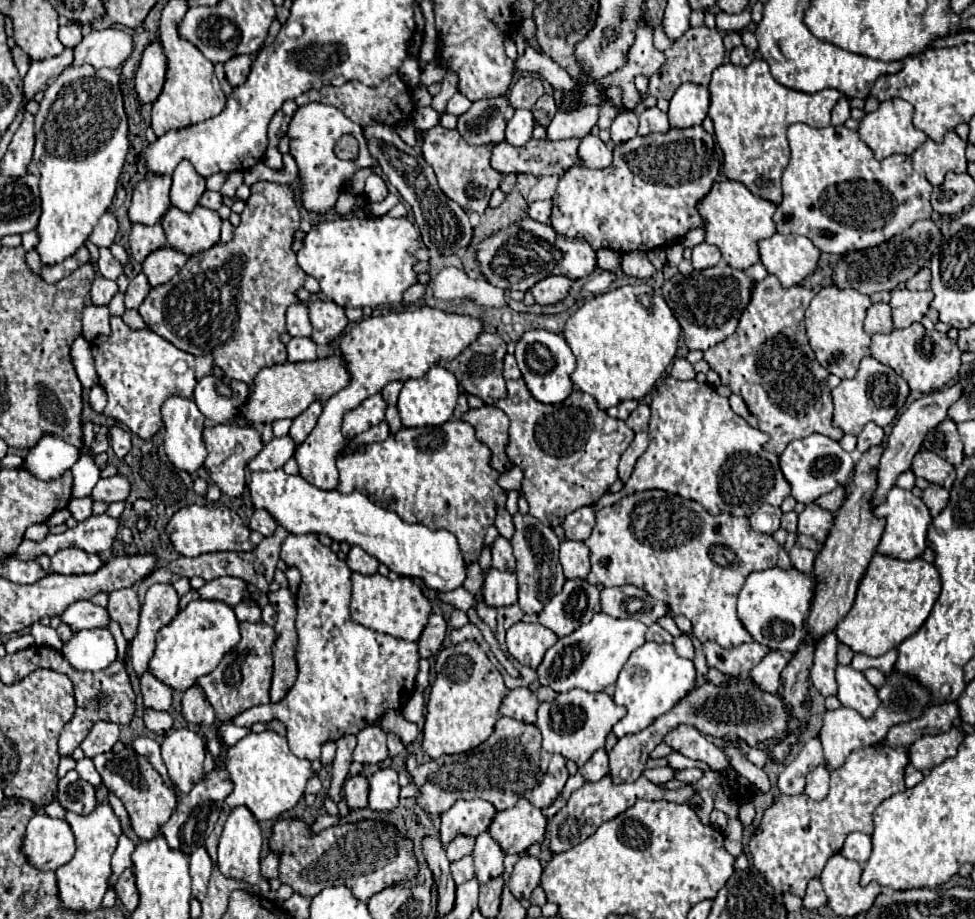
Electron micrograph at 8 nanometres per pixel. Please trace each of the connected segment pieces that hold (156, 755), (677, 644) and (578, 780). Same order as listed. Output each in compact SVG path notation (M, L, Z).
M138 736L138 738L134 738L134 740L130 742L130 746L132 746L138 754L146 756L146 758L154 764L154 768L162 774L162 778L166 780L166 784L170 784L170 780L168 780L168 772L166 772L166 766L164 766L162 756L160 756L160 744L158 744L156 740L146 738L146 736Z
M680 634L678 638L674 638L674 648L676 648L676 654L682 656L682 658L694 658L694 644L690 640L690 636L686 634Z
M576 772L574 776L570 776L568 778L568 782L566 782L566 786L564 786L564 790L562 790L562 798L564 800L568 800L570 798L570 794L574 792L574 790L578 790L578 788L582 788L582 784L584 784L586 780L584 780L584 776L580 774L580 772Z

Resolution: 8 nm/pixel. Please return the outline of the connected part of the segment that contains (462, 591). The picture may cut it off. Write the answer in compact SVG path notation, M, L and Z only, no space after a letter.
M458 588L458 592L426 592L426 596L432 600L432 598L442 598L446 602L450 602L452 606L456 606L458 610L464 610L468 612L470 608L476 608L476 598L472 592L468 592L466 588Z

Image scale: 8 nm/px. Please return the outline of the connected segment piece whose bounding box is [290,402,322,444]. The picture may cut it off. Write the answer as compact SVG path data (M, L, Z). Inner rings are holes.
M312 402L300 416L294 418L292 428L290 428L290 436L296 440L296 444L302 444L310 436L310 432L316 426L316 420L318 420L320 412L322 412L322 404L320 402Z

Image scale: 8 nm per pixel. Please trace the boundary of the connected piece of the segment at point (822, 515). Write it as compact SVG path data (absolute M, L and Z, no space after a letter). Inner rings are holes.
M816 502L806 504L806 510L798 516L798 532L814 536L820 542L828 538L832 524L834 524L834 516L828 510L820 508Z

